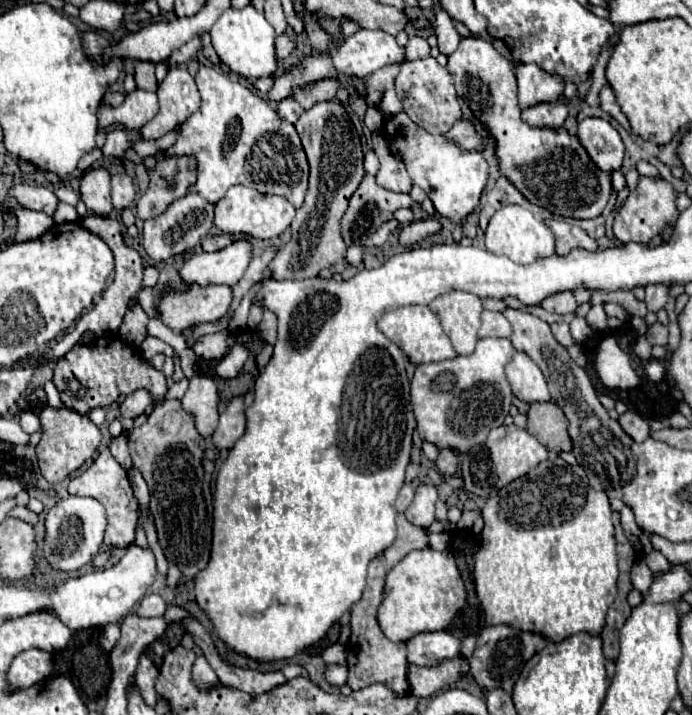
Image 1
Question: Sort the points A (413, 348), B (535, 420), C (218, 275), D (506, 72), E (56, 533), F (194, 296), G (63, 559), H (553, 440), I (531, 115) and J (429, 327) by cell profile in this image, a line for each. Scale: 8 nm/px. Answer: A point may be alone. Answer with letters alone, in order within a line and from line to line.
A J
B H
C
D
E G
F
I

